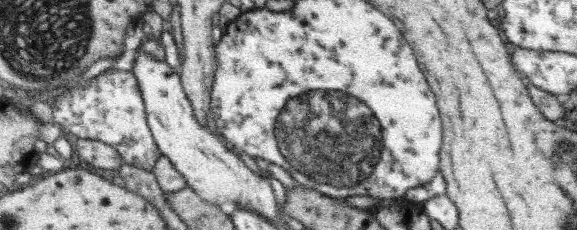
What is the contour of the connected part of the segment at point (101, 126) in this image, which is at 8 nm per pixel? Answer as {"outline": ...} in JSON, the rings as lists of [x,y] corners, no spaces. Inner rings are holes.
{"outline":[[[107,70],[87,85],[72,86],[61,97],[55,97],[52,105],[52,120],[62,131],[79,138],[99,140],[109,144],[121,155],[124,163],[153,171],[162,156],[156,138],[148,124],[148,114],[141,93],[140,81],[133,70]]]}

